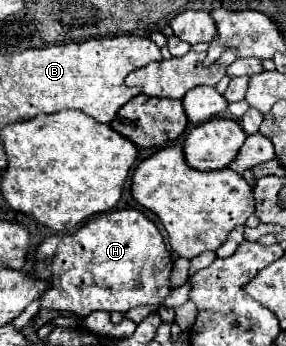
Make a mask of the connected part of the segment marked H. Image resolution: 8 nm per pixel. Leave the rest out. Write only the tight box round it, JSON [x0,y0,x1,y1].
[34,208,172,316]

